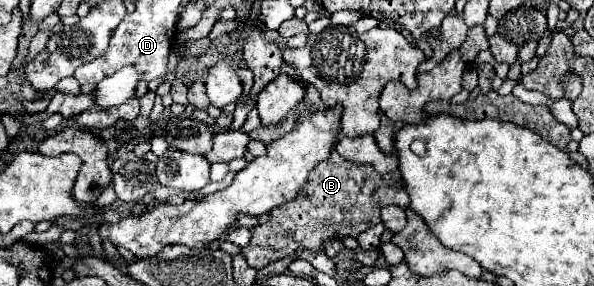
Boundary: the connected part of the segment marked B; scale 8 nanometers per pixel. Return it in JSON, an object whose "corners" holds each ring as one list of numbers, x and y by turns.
{"corners":[[333,151,329,155,329,159,321,161,311,173,307,183,303,185,303,191,299,191,299,195,289,201,283,203,279,207,275,207,269,213,269,221,263,225,257,225,251,233,251,243,247,247,243,247,243,255,249,263,249,267,253,269,263,269,265,265,283,259,287,255,293,255,295,251,301,249,311,249,311,251,321,251,323,241,327,239,343,239,343,237,357,237,359,233,363,233,365,229,381,223,381,209,385,205,399,205,403,209,409,207,409,195,405,191,405,183,399,175,399,171,381,175,377,173,371,165,359,165,359,163,351,163,347,159,343,159,337,151]]}

